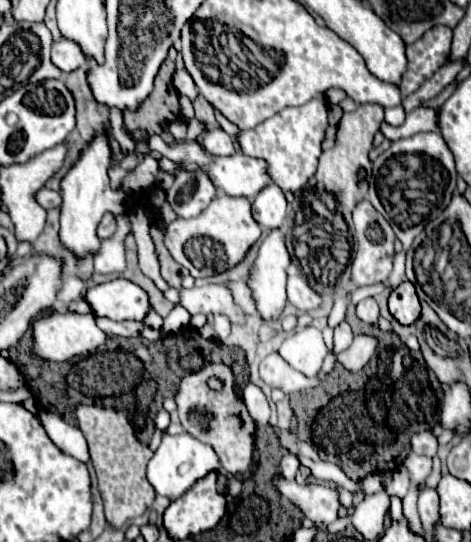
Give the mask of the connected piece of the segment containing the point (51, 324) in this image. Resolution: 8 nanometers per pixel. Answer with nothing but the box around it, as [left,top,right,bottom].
[33,314,107,362]

